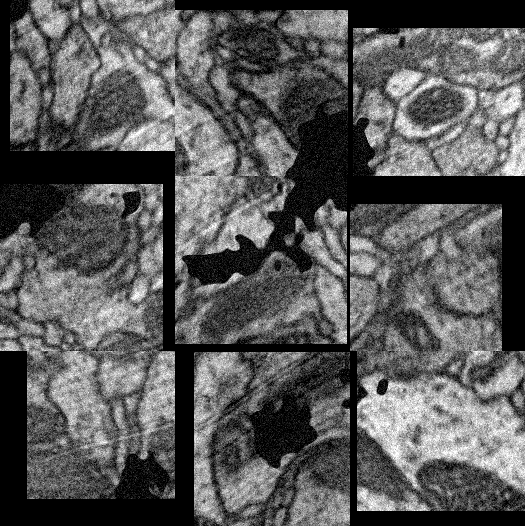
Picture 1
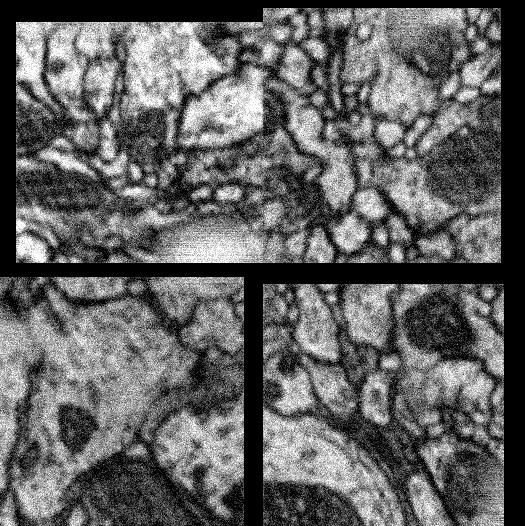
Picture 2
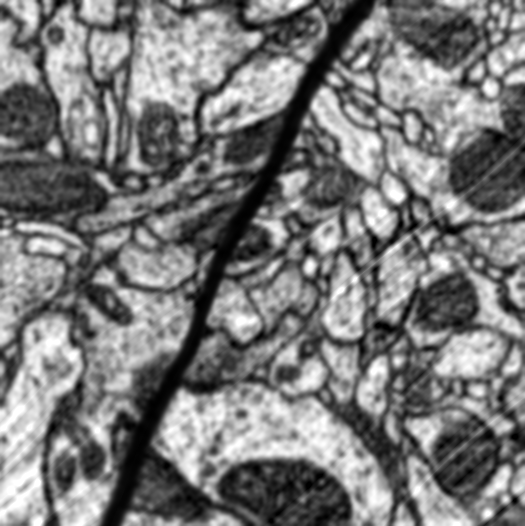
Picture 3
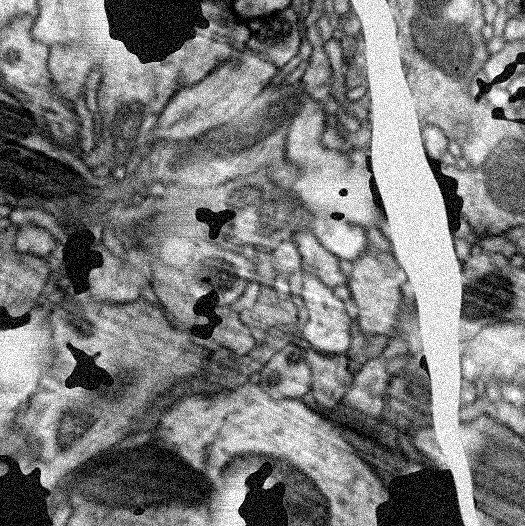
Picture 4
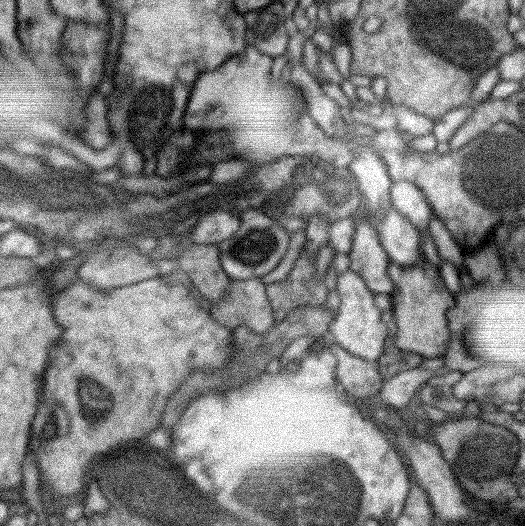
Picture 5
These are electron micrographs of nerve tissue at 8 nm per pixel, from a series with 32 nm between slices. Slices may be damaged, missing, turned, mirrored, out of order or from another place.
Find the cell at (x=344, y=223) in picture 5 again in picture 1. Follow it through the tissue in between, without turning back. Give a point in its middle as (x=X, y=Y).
(x=500, y=105)

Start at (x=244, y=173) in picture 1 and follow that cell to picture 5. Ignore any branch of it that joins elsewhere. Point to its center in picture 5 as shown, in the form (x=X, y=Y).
(x=417, y=513)

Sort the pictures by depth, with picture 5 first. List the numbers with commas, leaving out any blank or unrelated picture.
5, 2, 4, 3, 1

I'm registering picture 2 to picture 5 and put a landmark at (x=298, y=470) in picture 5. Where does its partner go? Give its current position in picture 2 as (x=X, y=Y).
(x=300, y=502)

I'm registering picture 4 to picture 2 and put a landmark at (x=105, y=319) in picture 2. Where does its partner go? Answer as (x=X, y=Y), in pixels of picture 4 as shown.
(x=124, y=322)

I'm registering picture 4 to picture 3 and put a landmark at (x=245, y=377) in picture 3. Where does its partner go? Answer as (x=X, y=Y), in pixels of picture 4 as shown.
(x=241, y=383)

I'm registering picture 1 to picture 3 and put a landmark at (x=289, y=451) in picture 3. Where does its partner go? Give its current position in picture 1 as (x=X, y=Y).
(x=477, y=459)

